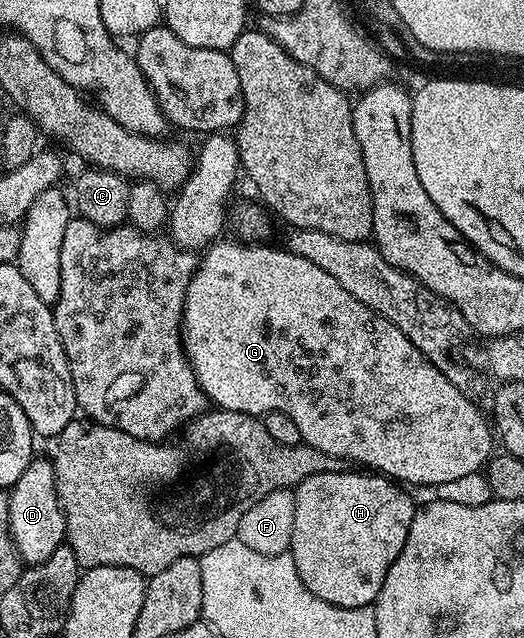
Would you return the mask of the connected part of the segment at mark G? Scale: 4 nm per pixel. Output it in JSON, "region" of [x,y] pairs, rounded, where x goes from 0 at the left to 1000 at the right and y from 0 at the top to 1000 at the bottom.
{"region":[[[422,373],[380,403],[378,418],[363,448],[355,455],[355,473],[351,475],[351,506],[347,509],[347,531],[351,536],[351,553],[366,571],[374,596],[382,610],[397,621],[399,629],[414,641],[431,646],[452,646],[454,649],[477,649],[490,655],[502,655],[513,646],[536,646],[553,655],[569,668],[569,680],[574,691],[594,702],[615,705],[615,712],[641,715],[647,721],[670,724],[695,737],[708,737],[740,751],[761,755],[765,760],[819,759],[830,762],[844,755],[861,755],[882,749],[889,743],[916,740],[929,729],[941,713],[939,693],[943,699],[943,671],[927,650],[926,641],[908,633],[844,580],[836,580],[813,560],[802,553],[798,542],[752,511],[737,498],[729,498],[706,480],[683,473],[668,455],[658,455],[645,436],[635,436],[615,423],[615,417],[599,417],[592,404],[576,404],[569,398],[534,389],[510,389],[504,379],[460,379],[456,375]]]}

